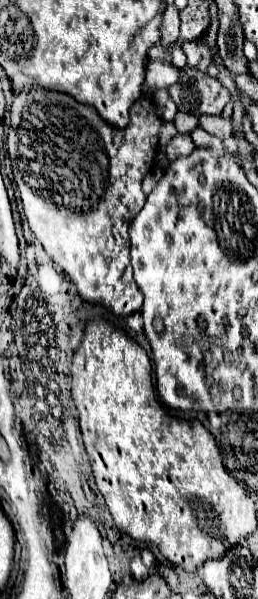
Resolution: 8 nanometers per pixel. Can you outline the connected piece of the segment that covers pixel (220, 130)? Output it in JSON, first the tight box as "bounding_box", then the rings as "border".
{"bounding_box":[200,115,232,139],"border":[[[202,115],[200,117],[200,127],[206,129],[210,135],[220,137],[220,139],[226,139],[226,137],[232,135],[232,123],[230,123],[230,119],[224,119],[224,117]]]}

